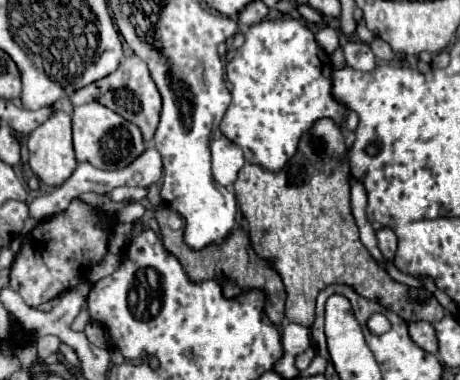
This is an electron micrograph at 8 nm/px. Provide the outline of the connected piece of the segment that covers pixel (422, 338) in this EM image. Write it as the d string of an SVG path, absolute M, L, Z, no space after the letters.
M416 321L410 323L410 337L414 339L416 345L420 345L424 351L438 355L438 341L436 341L436 331L430 323L426 321Z

